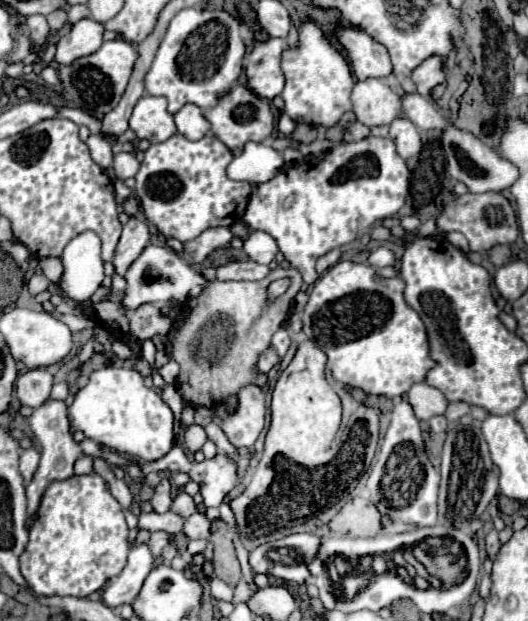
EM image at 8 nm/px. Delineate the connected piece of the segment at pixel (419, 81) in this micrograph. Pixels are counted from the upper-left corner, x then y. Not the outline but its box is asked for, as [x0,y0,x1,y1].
[411,54,447,102]

